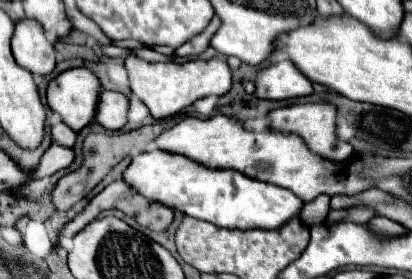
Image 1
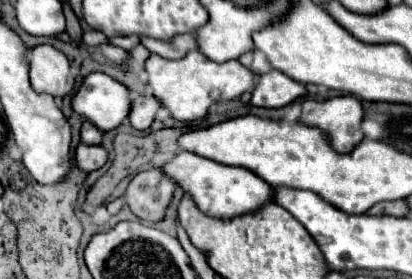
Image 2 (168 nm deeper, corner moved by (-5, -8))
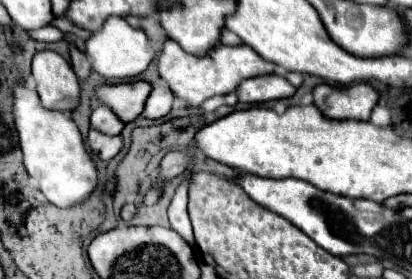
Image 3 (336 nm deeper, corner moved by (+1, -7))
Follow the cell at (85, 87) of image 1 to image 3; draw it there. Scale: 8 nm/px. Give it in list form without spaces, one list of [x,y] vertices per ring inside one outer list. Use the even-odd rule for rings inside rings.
[[[146,81],[100,85],[96,87],[96,97],[102,101],[102,105],[116,111],[116,117],[122,119],[122,123],[128,123],[142,113],[148,91],[150,91],[150,85]]]

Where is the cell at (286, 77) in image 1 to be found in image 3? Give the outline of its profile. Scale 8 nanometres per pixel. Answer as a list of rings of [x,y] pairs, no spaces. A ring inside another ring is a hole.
[[[270,73],[246,79],[244,83],[240,83],[236,93],[242,103],[264,103],[264,101],[292,97],[294,91],[296,87],[292,87],[286,77]]]

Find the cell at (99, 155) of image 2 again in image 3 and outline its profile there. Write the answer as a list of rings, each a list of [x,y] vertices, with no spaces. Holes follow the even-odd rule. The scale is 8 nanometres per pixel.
[[[88,131],[88,147],[102,159],[102,161],[110,161],[120,149],[122,149],[122,137],[108,137],[108,135],[100,135],[98,131]]]

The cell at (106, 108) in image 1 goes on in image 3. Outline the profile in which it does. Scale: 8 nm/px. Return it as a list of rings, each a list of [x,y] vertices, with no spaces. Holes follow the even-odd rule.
[[[166,85],[152,87],[152,91],[150,91],[148,99],[146,99],[142,117],[146,117],[146,119],[160,119],[160,117],[164,117],[170,111],[172,101],[174,101],[174,95],[172,95],[172,91],[168,91]]]

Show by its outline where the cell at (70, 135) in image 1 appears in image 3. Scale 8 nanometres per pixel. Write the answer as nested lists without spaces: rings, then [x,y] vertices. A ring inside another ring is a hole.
[[[98,107],[90,115],[90,127],[104,135],[118,135],[122,131],[124,123],[108,107]]]

